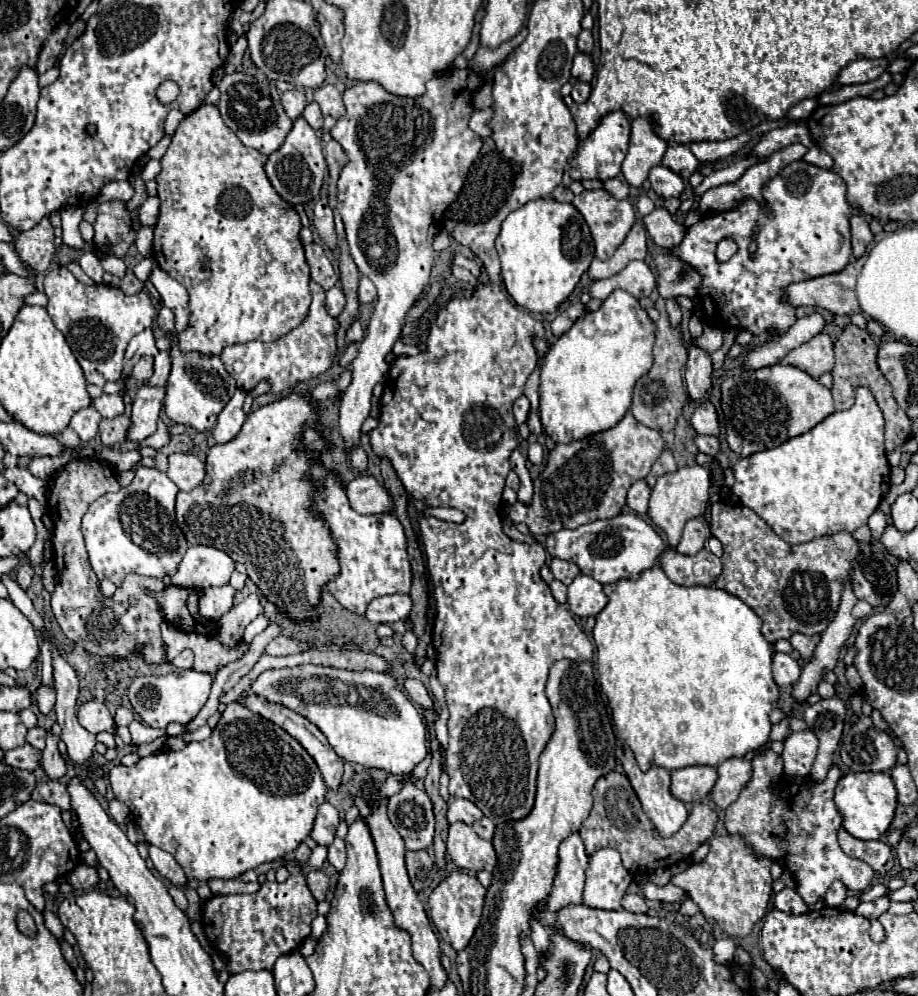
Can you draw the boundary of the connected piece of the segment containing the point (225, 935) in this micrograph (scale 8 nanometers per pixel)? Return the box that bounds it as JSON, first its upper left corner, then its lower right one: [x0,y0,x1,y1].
[203,866,317,974]

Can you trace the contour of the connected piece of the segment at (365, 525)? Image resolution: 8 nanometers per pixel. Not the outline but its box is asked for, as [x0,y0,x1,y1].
[313,462,411,614]

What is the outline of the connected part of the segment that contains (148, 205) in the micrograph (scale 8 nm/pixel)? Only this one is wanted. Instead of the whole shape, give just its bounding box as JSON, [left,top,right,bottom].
[139,196,159,226]

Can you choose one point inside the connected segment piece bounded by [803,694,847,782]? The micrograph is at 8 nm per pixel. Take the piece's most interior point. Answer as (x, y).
(826, 718)

